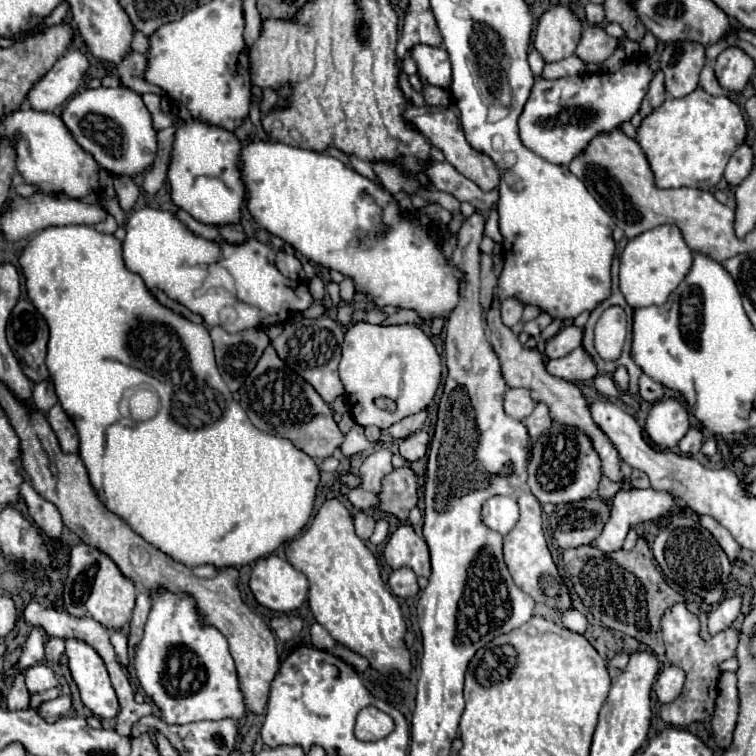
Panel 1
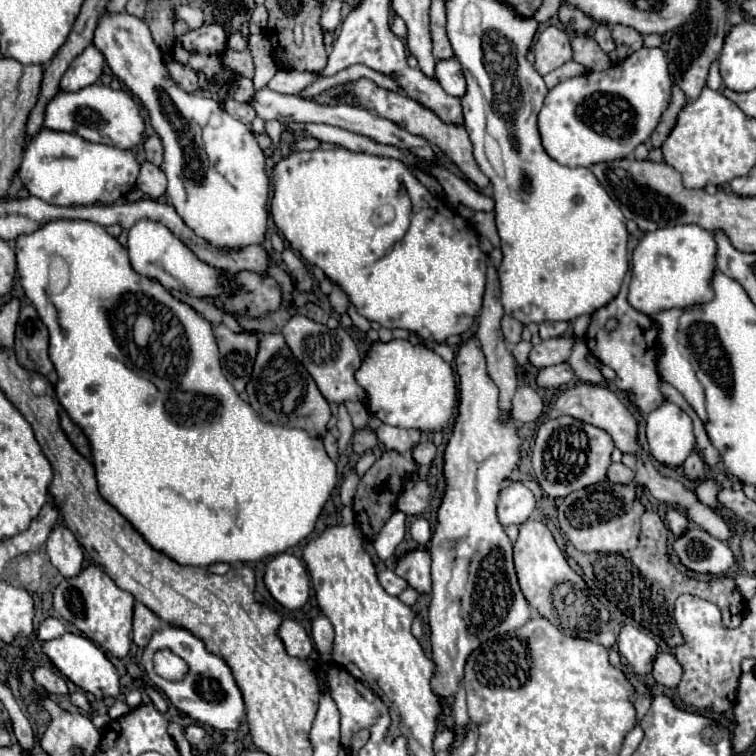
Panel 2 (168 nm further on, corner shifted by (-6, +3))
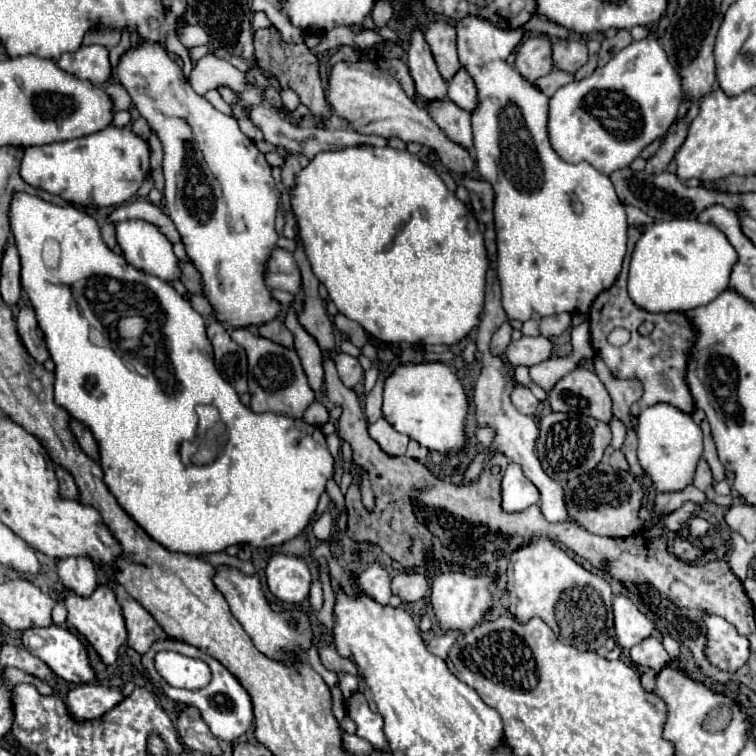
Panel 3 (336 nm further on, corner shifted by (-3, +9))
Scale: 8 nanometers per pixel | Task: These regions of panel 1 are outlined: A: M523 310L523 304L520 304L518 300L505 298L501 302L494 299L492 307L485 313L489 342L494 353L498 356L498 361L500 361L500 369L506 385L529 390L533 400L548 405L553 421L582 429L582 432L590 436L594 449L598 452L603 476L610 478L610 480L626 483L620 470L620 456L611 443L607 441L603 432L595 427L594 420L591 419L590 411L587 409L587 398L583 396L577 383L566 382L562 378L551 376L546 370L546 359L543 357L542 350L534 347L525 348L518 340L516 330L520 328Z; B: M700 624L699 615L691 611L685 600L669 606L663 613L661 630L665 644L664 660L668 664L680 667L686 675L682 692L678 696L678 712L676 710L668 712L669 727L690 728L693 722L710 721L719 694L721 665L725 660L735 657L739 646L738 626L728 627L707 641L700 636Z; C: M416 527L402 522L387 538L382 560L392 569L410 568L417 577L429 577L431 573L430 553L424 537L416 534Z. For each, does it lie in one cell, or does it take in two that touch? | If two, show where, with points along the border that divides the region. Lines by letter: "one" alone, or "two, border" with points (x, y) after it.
A: two, border (500, 302), (498, 304), (500, 319), (515, 330)
B: one
C: one

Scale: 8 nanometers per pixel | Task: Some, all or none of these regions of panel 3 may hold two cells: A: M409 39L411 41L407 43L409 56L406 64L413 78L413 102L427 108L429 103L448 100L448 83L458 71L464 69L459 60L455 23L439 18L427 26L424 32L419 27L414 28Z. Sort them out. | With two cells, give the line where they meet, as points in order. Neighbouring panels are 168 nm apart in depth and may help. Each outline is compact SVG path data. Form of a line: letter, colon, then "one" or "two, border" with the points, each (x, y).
A: two, border (424, 32), (425, 42), (433, 55), (436, 69), (447, 83)

